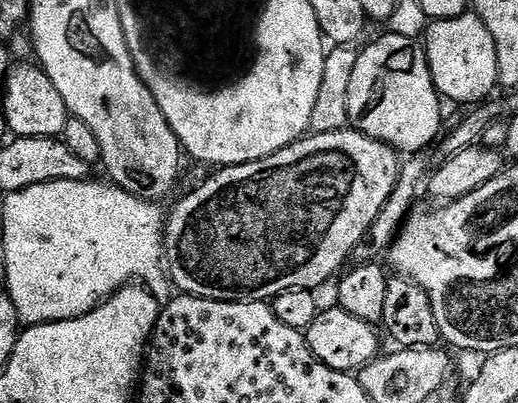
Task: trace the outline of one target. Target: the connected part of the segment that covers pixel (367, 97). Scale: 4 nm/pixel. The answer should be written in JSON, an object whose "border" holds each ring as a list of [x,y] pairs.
{"border":[[[386,32],[383,38],[376,39],[363,54],[355,57],[352,80],[348,80],[348,116],[349,125],[360,133],[385,142],[403,155],[417,155],[426,150],[425,146],[435,145],[442,128],[442,106],[444,102],[434,87],[426,51],[410,35]]]}

